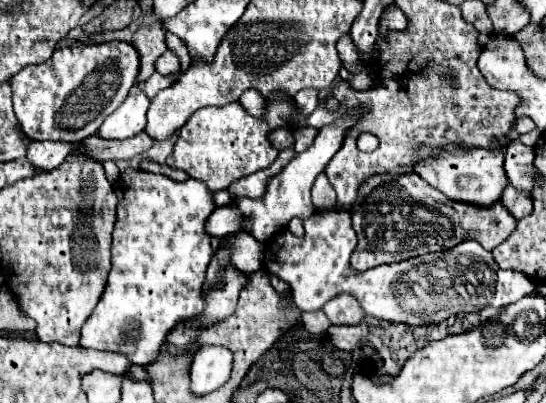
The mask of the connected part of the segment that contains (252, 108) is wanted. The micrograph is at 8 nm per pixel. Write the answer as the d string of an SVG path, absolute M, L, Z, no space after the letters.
M246 90L246 92L242 94L242 98L240 98L240 104L242 104L242 108L244 108L250 116L256 116L256 118L264 116L266 104L264 104L264 98L262 98L256 90Z

